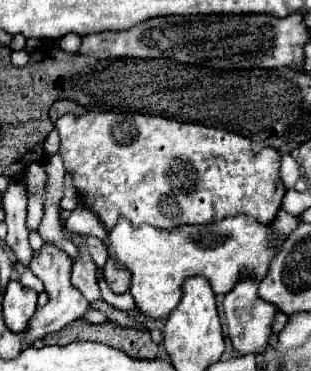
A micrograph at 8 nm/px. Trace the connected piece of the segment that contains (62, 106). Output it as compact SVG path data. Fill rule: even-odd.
M56 100L52 104L52 108L50 108L50 120L56 122L62 114L68 114L68 112L70 114L84 114L86 108L80 106L80 104L76 104L76 102L72 102L72 100Z

